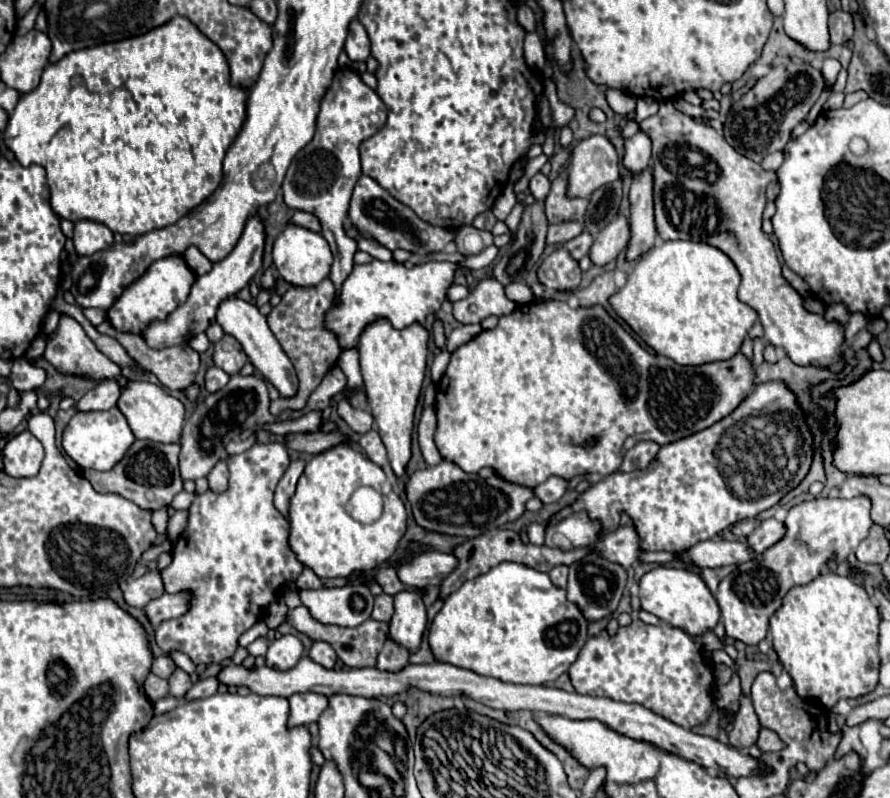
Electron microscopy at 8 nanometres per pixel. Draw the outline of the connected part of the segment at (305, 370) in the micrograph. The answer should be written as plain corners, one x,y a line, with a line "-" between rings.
326,278
318,286
312,288
290,288
278,306
272,308
268,314
268,326
276,340
280,342
282,350
290,358
290,362
296,368
298,376
298,392
290,398
280,398
272,402
272,414
278,416
282,410
302,410
308,404
310,394
316,390
316,386
322,382
322,378
328,374
328,370
338,362
340,348
338,340
334,340
334,334
326,328
326,312
334,302
334,284

